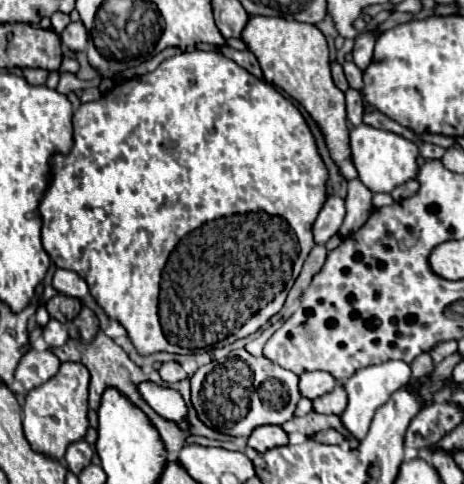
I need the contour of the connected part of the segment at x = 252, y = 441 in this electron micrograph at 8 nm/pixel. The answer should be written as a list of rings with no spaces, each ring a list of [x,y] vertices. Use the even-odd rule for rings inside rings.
[[[259,426],[251,432],[247,444],[259,452],[287,444],[287,434],[281,426]]]

